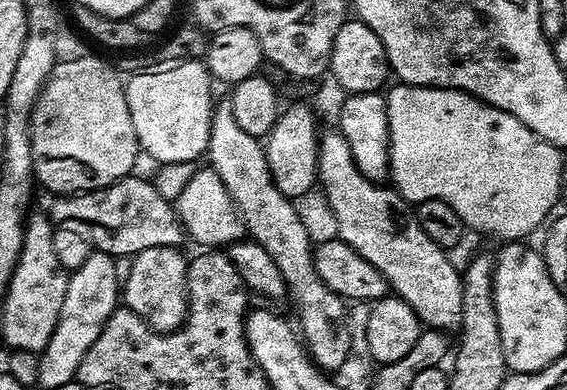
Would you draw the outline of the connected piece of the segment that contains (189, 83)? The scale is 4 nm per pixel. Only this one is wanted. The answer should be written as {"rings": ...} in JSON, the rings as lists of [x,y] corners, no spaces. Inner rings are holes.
{"rings":[[[201,60],[183,61],[161,70],[131,74],[125,86],[141,150],[152,155],[160,165],[191,163],[205,154],[214,106],[214,85],[209,69]]]}

